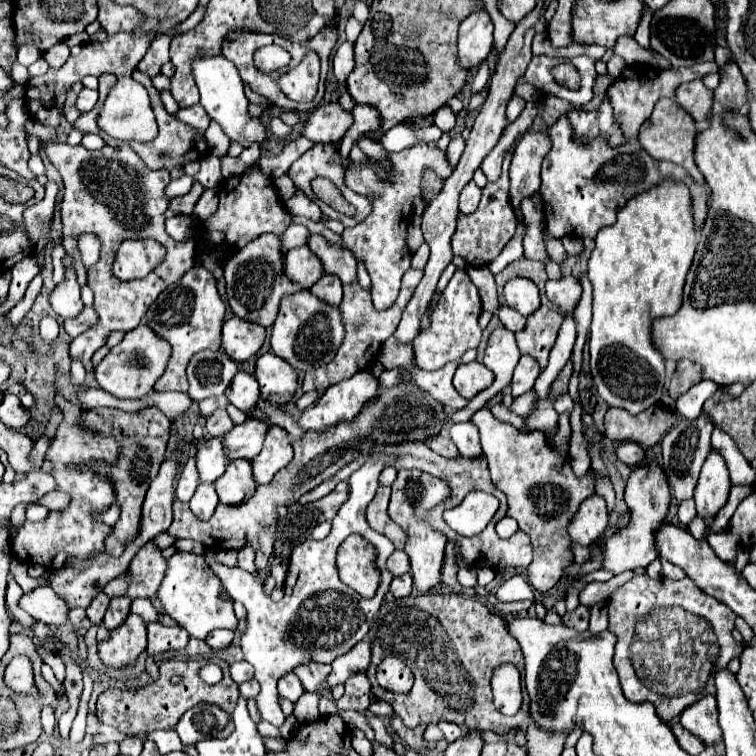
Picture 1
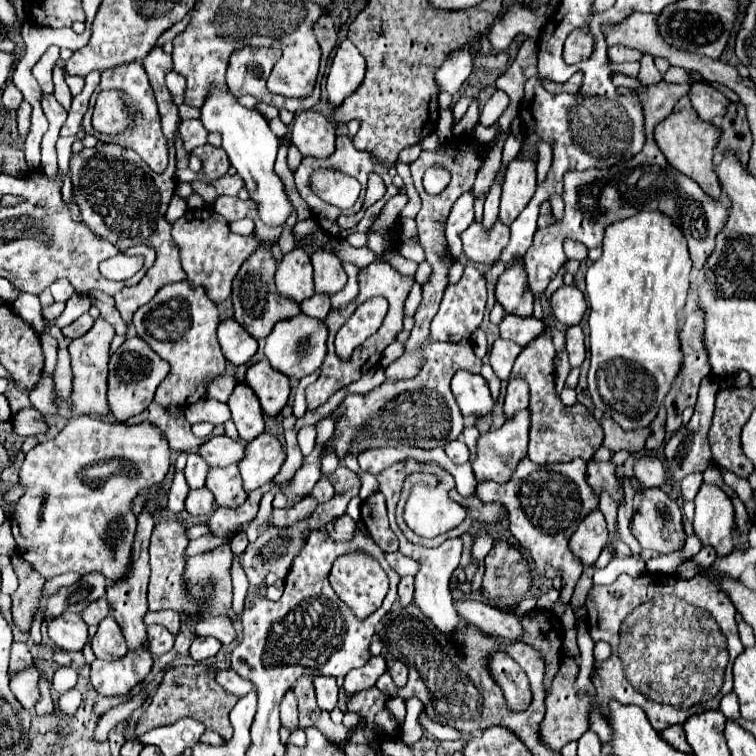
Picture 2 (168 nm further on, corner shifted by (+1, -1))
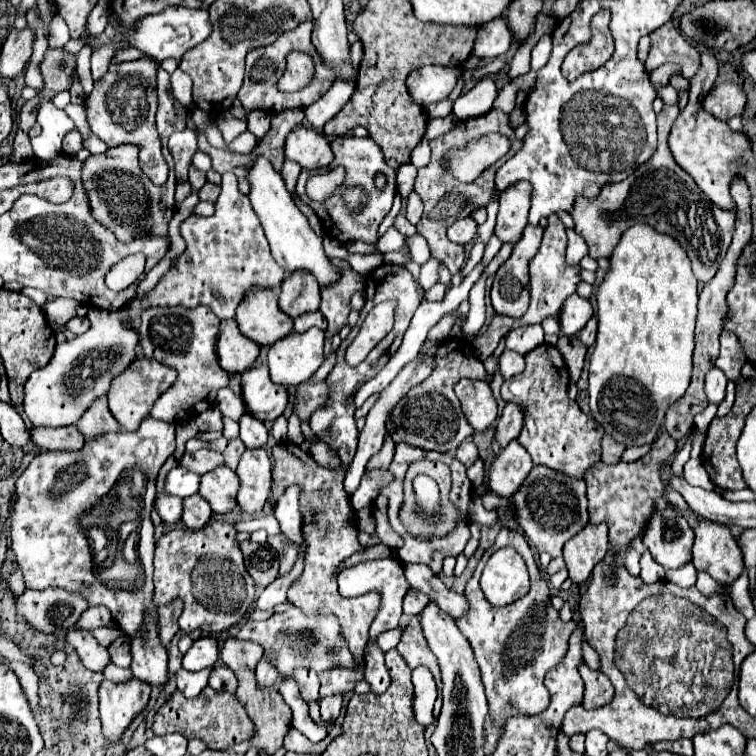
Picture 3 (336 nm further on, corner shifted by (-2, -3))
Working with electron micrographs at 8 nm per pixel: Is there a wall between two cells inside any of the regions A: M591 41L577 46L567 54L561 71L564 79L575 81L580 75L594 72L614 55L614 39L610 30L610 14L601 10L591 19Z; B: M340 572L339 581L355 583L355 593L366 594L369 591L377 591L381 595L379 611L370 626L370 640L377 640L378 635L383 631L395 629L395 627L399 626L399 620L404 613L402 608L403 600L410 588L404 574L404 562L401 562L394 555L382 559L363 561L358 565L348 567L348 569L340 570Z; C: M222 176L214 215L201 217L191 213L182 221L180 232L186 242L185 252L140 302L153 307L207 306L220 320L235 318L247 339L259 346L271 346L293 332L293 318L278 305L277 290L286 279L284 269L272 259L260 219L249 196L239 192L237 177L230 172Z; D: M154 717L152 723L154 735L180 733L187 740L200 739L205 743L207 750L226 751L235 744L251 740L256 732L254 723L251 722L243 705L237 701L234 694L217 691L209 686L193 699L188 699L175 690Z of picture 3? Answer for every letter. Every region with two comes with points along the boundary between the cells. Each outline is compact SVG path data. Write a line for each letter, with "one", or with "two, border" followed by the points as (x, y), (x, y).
A: one
B: one
C: two, border (276, 291), (274, 289), (253, 289), (237, 306), (235, 317)
D: one

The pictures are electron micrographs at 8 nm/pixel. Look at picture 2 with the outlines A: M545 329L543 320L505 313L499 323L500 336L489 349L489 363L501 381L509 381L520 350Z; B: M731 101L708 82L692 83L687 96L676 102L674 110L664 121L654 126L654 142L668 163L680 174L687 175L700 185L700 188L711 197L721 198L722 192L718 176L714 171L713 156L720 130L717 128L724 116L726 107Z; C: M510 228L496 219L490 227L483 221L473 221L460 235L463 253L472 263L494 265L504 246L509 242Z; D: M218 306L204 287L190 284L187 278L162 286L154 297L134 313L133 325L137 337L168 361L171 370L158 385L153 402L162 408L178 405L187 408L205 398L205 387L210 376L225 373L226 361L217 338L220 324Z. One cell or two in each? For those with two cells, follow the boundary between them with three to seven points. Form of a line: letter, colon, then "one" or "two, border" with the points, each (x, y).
A: two, border (499, 338), (511, 339), (523, 347)
B: two, border (687, 96), (695, 113), (702, 120), (711, 122), (716, 126)
C: one
D: one

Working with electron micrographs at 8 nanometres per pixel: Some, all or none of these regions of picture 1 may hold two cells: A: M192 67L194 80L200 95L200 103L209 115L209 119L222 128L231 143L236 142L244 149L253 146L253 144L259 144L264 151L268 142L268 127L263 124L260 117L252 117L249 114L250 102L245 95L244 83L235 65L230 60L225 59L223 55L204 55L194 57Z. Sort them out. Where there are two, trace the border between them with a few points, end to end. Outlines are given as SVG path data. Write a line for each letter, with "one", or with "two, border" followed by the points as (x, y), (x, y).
A: one

